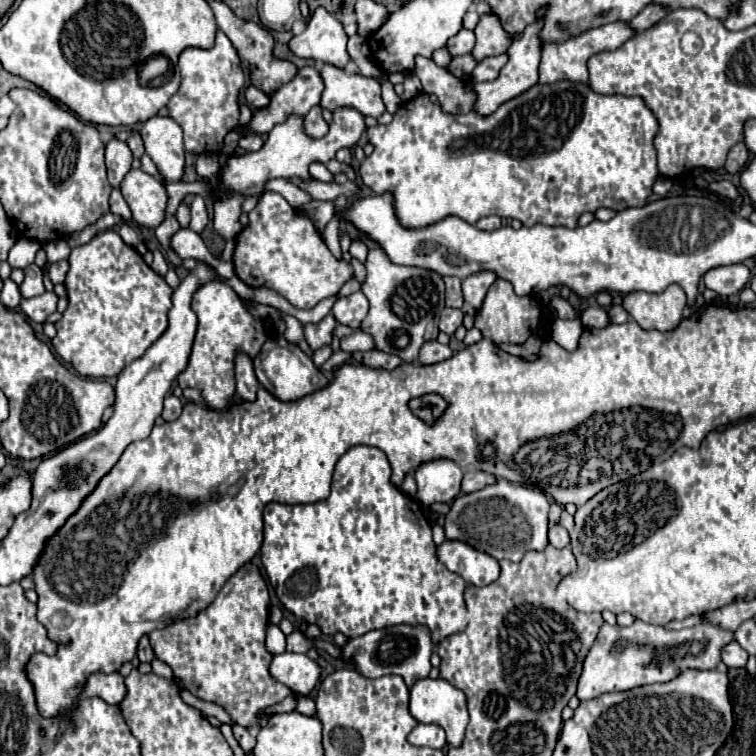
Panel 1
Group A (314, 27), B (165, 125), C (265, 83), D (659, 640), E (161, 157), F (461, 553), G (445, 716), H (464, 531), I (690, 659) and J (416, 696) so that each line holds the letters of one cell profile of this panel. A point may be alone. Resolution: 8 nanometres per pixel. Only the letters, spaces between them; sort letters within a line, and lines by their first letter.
A
B E
C
D I
F
G J
H

